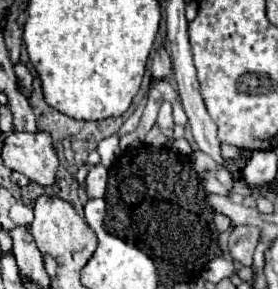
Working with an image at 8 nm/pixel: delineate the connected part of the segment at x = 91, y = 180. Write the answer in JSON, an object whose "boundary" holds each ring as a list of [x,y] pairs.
{"boundary":[[[96,165],[90,169],[86,177],[86,187],[88,198],[103,198],[106,193],[108,169],[102,165]]]}

